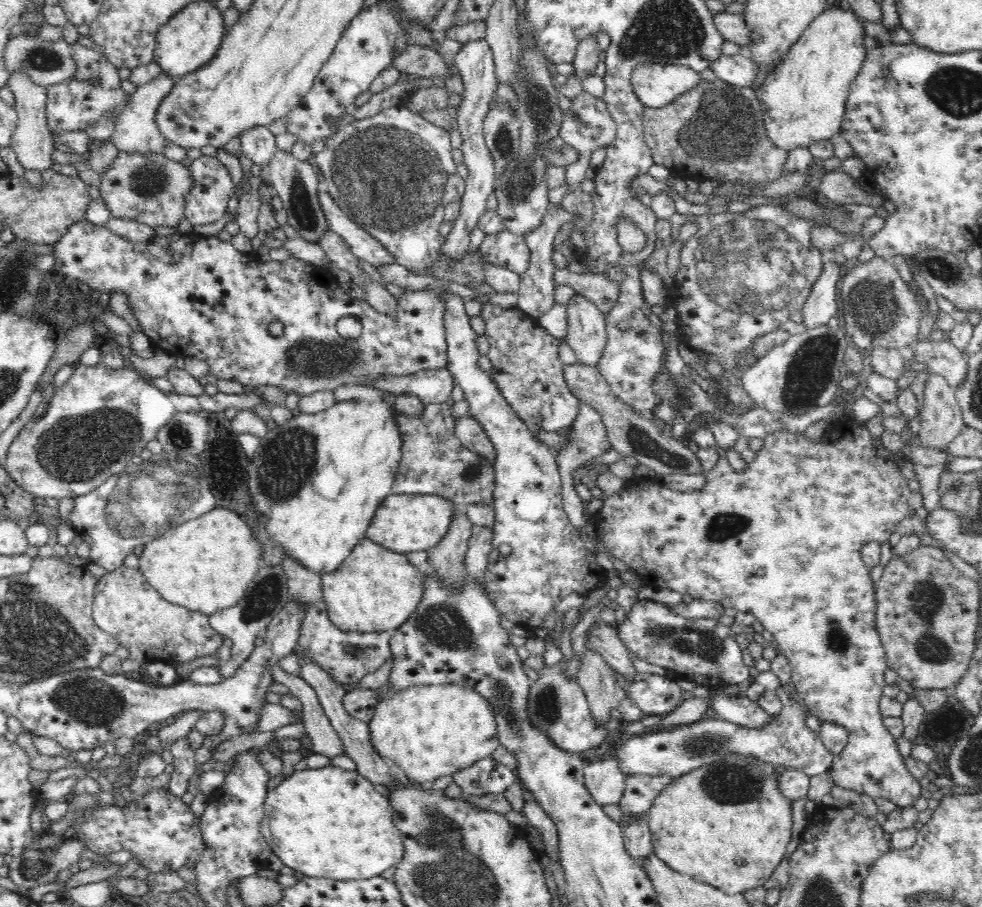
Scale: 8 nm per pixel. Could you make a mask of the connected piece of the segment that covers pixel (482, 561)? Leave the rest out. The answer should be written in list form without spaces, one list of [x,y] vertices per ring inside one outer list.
[[[473,526],[465,565],[471,577],[482,582],[482,585],[485,582],[484,574],[488,566],[489,554],[493,549],[492,539],[492,528],[488,528],[487,526]]]

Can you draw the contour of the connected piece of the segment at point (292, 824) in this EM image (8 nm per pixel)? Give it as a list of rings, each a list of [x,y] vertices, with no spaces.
[[[330,764],[322,768],[294,771],[275,788],[267,792],[267,797],[264,802],[264,815],[264,819],[259,828],[267,845],[271,848],[273,854],[276,854],[282,860],[285,866],[301,872],[305,875],[305,878],[320,877],[331,878],[331,880],[356,880],[381,876],[388,868],[396,867],[405,854],[405,847],[402,840],[400,840],[400,834],[398,834],[398,830],[392,824],[392,806],[390,806],[390,802],[380,792],[376,792],[374,784],[368,782],[361,774],[358,774],[357,770],[348,771]]]

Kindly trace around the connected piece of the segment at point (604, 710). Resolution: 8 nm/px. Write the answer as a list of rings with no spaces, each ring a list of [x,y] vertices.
[[[584,650],[576,677],[588,699],[594,721],[598,727],[605,725],[611,717],[610,711],[626,696],[618,685],[618,674],[598,651]]]

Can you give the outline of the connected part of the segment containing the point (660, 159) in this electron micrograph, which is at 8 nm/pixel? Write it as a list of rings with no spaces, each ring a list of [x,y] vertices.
[[[718,78],[713,81],[701,79],[701,81],[693,89],[690,89],[683,95],[680,95],[676,100],[674,100],[674,102],[663,106],[662,108],[652,109],[646,107],[643,110],[643,128],[643,138],[646,145],[650,147],[653,162],[665,166],[668,170],[670,170],[674,177],[686,179],[690,184],[693,182],[701,182],[706,179],[719,180],[722,182],[726,182],[727,180],[743,180],[744,182],[768,184],[768,182],[772,182],[786,174],[784,165],[786,164],[789,151],[785,148],[778,148],[776,145],[772,144],[772,141],[768,140],[768,135],[766,135],[766,126],[764,126],[763,121],[763,108],[752,87],[737,87]]]

